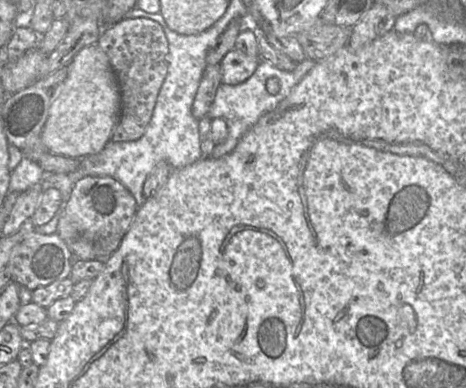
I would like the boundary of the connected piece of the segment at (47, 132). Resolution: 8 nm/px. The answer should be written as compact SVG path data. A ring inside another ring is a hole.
M96 44L82 48L68 63L67 76L54 98L47 120L41 132L41 141L50 153L82 158L97 154L110 141L112 132L117 125L121 113L121 93L117 77L107 54Z

